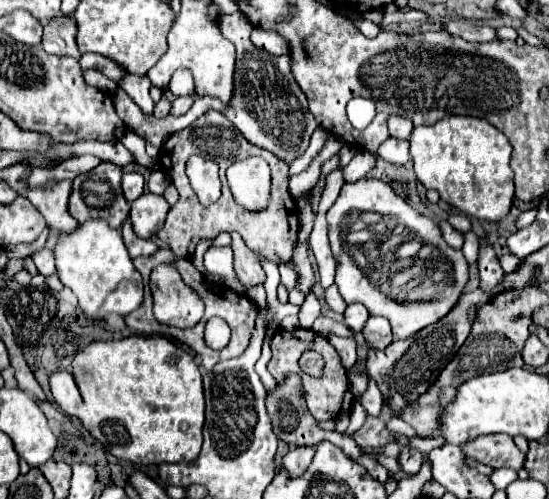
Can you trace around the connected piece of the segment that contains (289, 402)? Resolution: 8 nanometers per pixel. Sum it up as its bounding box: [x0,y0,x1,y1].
[266,376,388,482]

